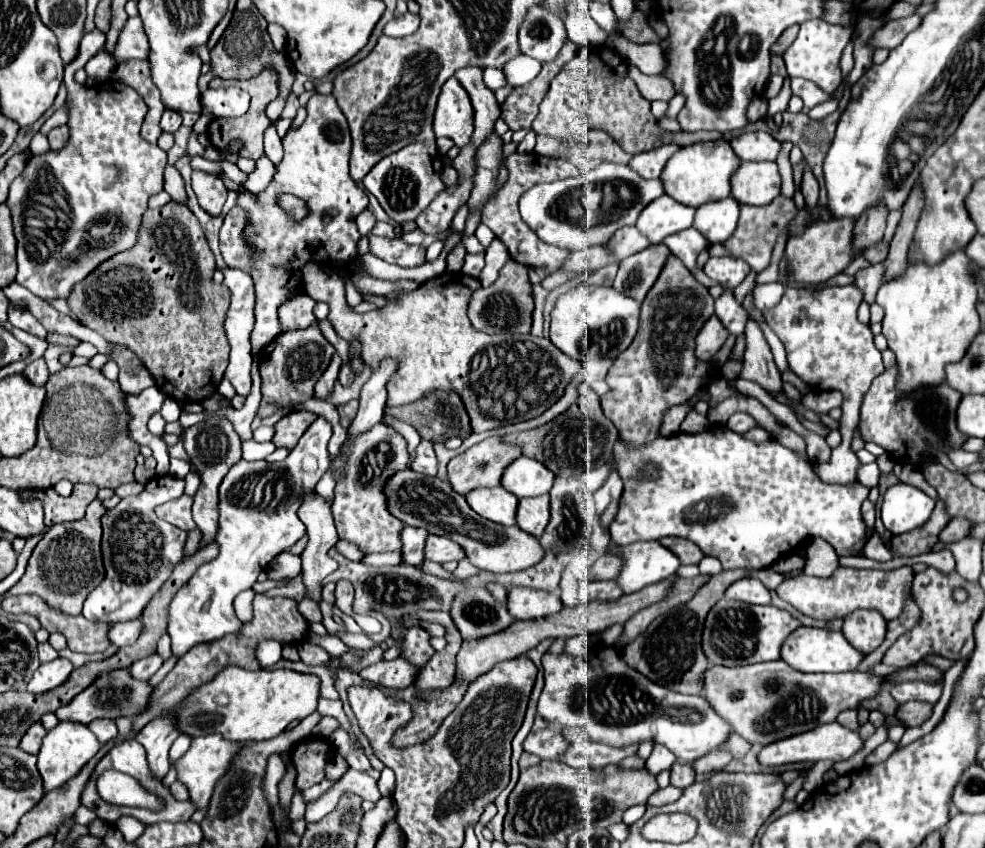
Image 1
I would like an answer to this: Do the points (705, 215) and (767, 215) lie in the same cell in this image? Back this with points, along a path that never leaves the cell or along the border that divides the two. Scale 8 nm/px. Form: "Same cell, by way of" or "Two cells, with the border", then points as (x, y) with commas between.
Two cells, with the border (711, 245), (723, 244), (724, 242), (726, 242), (726, 240), (730, 239), (730, 236), (732, 236), (732, 234), (734, 234), (739, 222), (741, 205)

